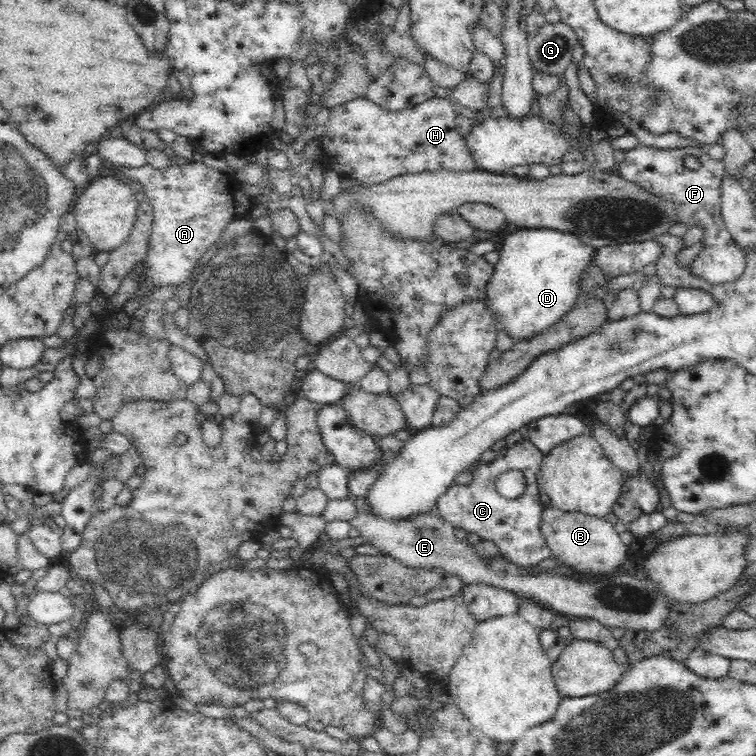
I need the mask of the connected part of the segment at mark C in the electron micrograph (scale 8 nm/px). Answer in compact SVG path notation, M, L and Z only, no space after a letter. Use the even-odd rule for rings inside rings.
M522 438L504 456L471 466L472 482L468 485L452 483L438 498L436 510L446 522L456 528L464 528L476 541L494 542L499 554L515 566L523 569L535 567L552 556L540 530L540 517L545 505L539 499L536 477L540 474L542 459L543 452L529 438ZM506 470L519 470L524 475L526 486L518 498L504 498L496 490L496 478Z

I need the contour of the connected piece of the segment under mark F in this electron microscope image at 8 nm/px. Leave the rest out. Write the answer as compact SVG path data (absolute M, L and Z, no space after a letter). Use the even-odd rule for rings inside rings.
M638 145L637 148L626 151L626 159L616 163L614 171L620 177L640 185L644 191L672 201L676 207L675 223L704 229L704 238L700 241L703 243L703 249L689 267L692 276L703 278L715 285L740 278L745 269L745 254L732 239L721 215L720 187L722 177L726 174L726 164L722 160L714 160L706 151L706 147L703 146L662 150L662 148ZM686 156L698 157L702 163L701 167L694 171L687 170L683 166L683 159Z

